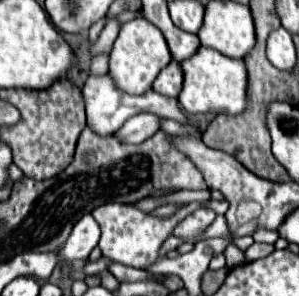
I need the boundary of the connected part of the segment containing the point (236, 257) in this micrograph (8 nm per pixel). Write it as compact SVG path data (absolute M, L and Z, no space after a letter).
M228 245L228 247L224 249L224 257L226 257L226 267L228 267L228 269L246 263L244 251L240 251L236 245Z

